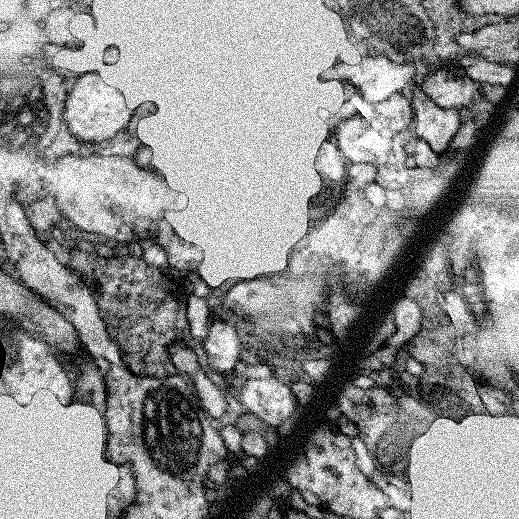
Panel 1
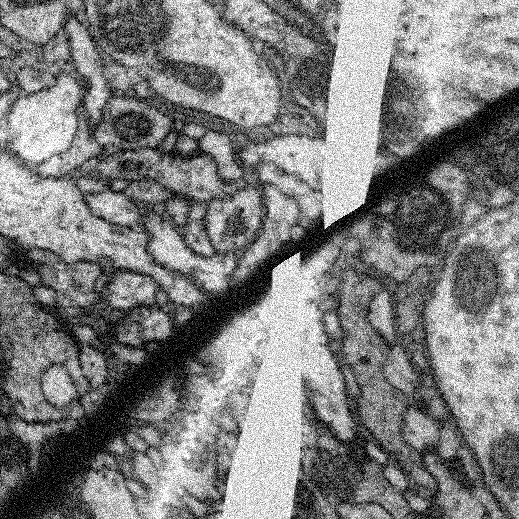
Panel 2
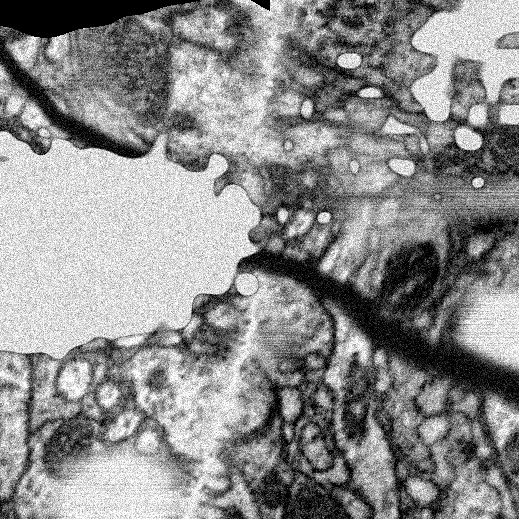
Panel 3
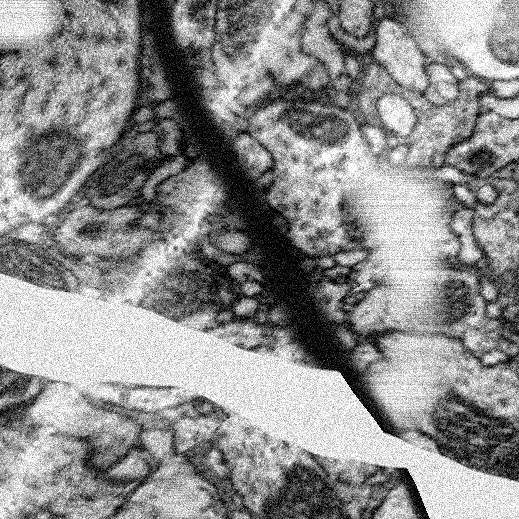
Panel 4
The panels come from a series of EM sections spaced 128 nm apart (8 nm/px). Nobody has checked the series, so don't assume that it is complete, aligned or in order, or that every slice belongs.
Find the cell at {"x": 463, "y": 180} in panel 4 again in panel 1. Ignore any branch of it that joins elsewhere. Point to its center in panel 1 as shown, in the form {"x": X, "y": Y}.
{"x": 270, "y": 402}

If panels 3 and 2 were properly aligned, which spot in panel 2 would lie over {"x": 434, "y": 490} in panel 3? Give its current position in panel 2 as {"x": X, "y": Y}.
{"x": 418, "y": 494}

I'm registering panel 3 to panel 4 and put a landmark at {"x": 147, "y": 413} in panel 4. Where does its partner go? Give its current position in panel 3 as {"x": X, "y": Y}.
{"x": 324, "y": 129}

